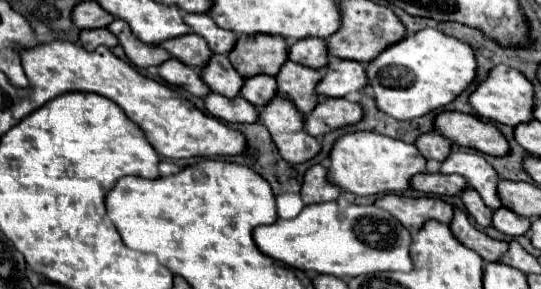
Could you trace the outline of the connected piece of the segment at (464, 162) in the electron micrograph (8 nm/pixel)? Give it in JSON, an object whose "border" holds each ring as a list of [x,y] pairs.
{"border":[[[453,150],[441,164],[439,172],[461,174],[467,180],[467,184],[481,194],[485,206],[489,206],[491,210],[501,206],[501,200],[497,198],[497,182],[499,182],[497,172],[481,154]]]}

